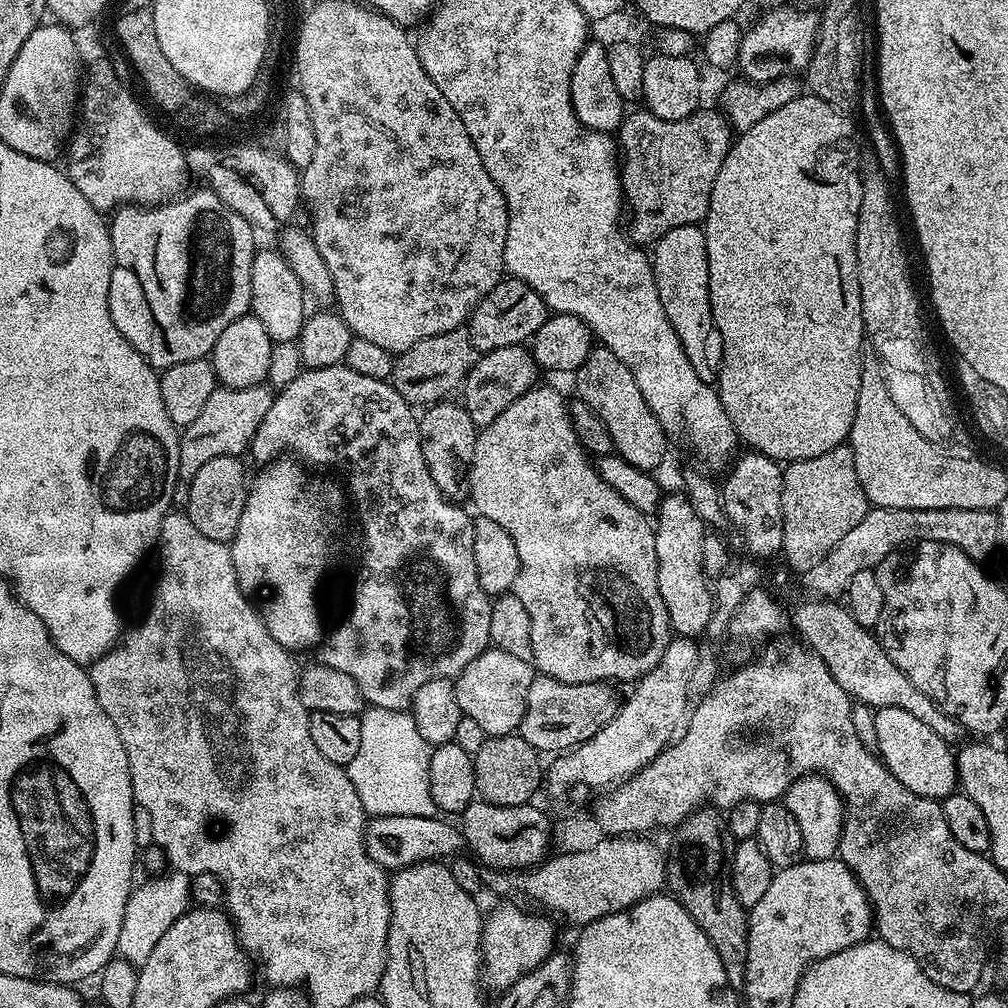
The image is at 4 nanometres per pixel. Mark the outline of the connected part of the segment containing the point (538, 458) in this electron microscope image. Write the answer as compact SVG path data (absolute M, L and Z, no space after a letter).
M532 387L529 392L519 396L494 422L490 422L476 438L476 449L472 459L470 473L470 500L476 503L477 513L490 518L490 522L498 522L510 538L514 538L514 546L518 550L520 573L514 585L514 595L522 598L522 606L526 606L526 614L530 614L530 642L532 643L531 663L537 673L558 678L562 682L617 682L629 680L635 682L644 676L662 658L670 639L670 625L666 606L662 602L662 594L658 586L656 573L656 534L649 517L638 511L618 490L614 490L600 476L595 463L590 459L581 438L572 423L569 401L556 388Z

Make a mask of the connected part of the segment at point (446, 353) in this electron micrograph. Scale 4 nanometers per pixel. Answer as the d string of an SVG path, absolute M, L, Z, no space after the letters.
M461 326L454 330L446 330L446 334L422 338L422 342L415 344L395 361L390 382L409 404L427 406L451 397L451 392L455 388L457 391L463 385L473 363L472 335L468 333L467 327Z

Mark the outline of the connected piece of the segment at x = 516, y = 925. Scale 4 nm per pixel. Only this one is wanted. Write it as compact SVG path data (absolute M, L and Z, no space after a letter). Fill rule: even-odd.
M512 902L505 904L508 904L505 908L498 909L492 917L489 915L485 919L482 941L482 968L486 973L487 983L489 980L494 987L500 988L499 990L506 990L514 982L518 982L518 978L534 970L534 966L538 966L547 956L552 955L552 943L556 940L556 932L551 924L553 921L547 915L525 910Z

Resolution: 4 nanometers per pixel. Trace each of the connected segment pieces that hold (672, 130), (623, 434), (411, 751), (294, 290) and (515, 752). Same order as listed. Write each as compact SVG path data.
M647 110L629 111L618 129L620 191L626 205L626 235L637 246L652 246L678 226L700 224L710 206L714 178L734 139L729 121L719 111L697 110L681 120L663 120Z
M593 347L582 367L574 373L576 393L598 418L610 430L610 438L615 455L621 456L630 466L638 466L643 472L655 473L656 467L664 460L668 452L666 430L658 422L658 418L646 406L646 398L642 398L642 390L638 390L638 382L634 382L634 374L626 370L622 358L617 358L609 348Z
M375 709L376 728L365 727L362 734L362 746L358 746L358 754L346 766L350 782L354 782L354 790L358 790L358 798L362 798L362 806L369 817L374 816L436 816L438 809L430 794L430 758L433 745L418 734L418 726L414 722L411 711Z
M261 247L256 253L252 269L250 270L250 298L252 299L251 315L266 326L266 334L277 344L295 341L306 319L304 300L306 293L298 274L284 257L284 253L275 247Z
M519 734L490 736L472 758L476 790L481 800L488 800L498 806L518 806L533 799L536 787L542 784L541 757L536 749Z

